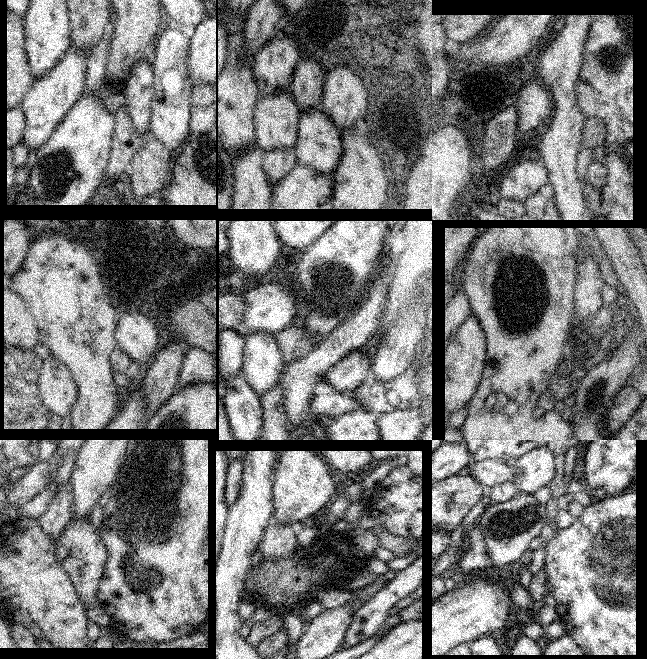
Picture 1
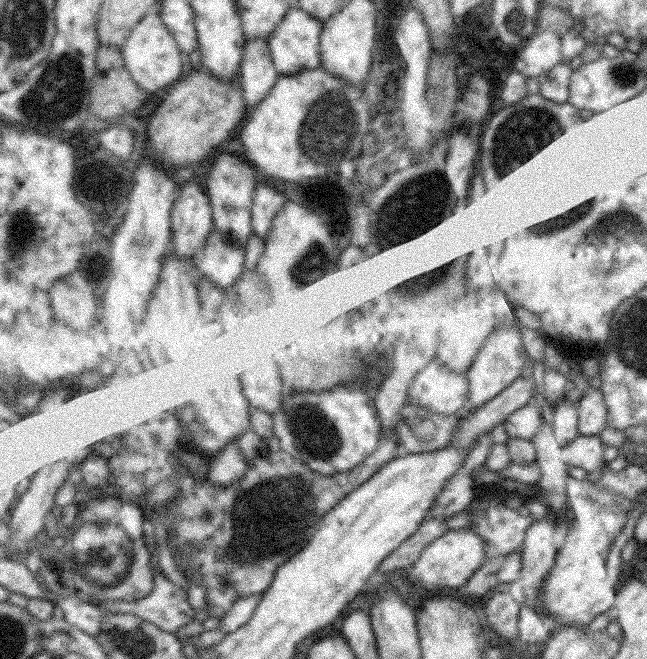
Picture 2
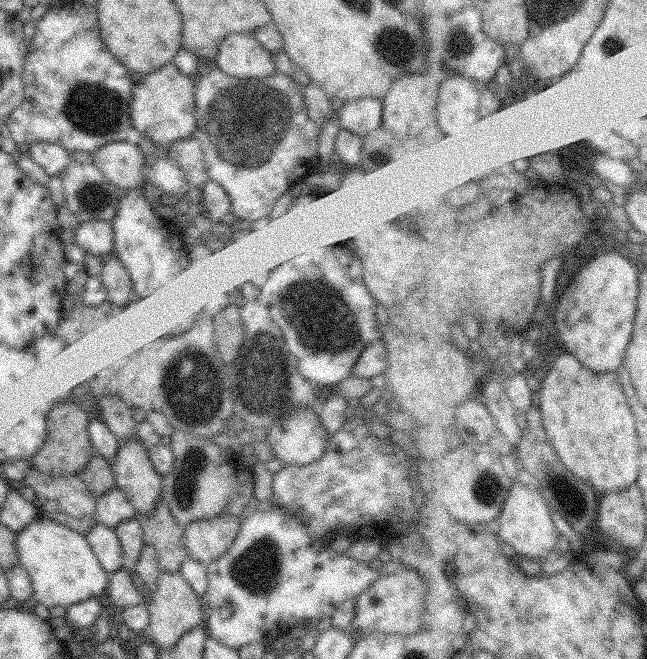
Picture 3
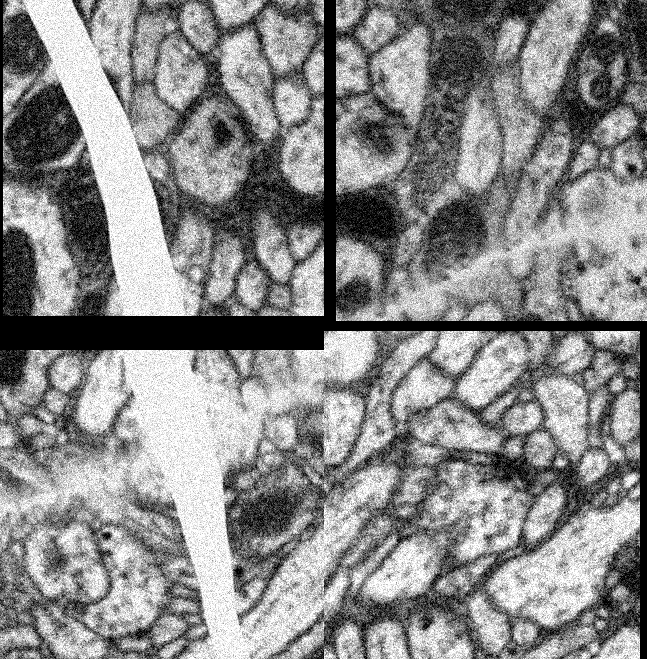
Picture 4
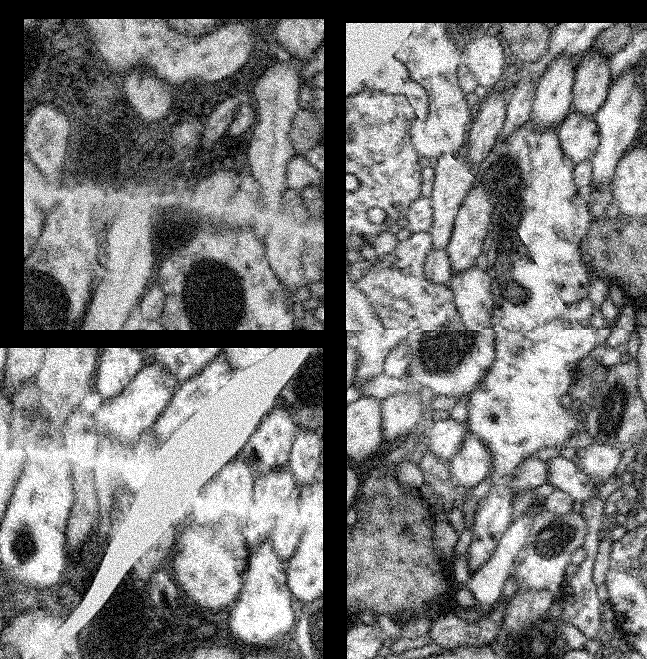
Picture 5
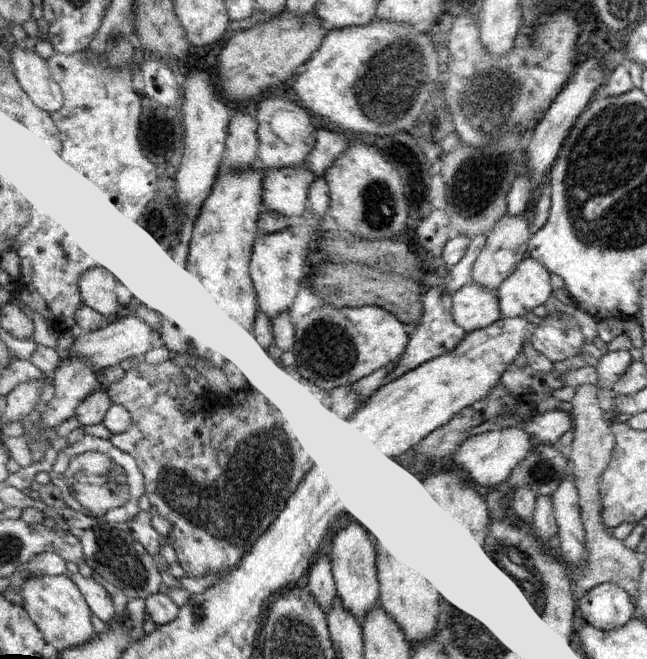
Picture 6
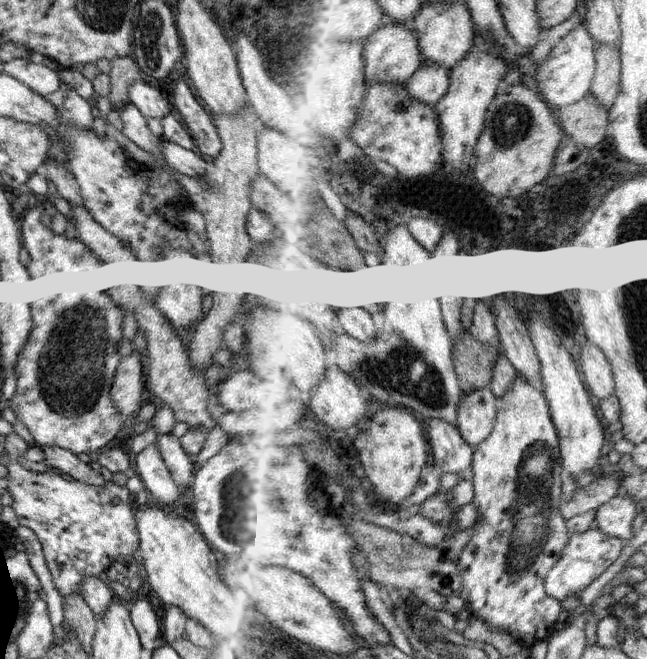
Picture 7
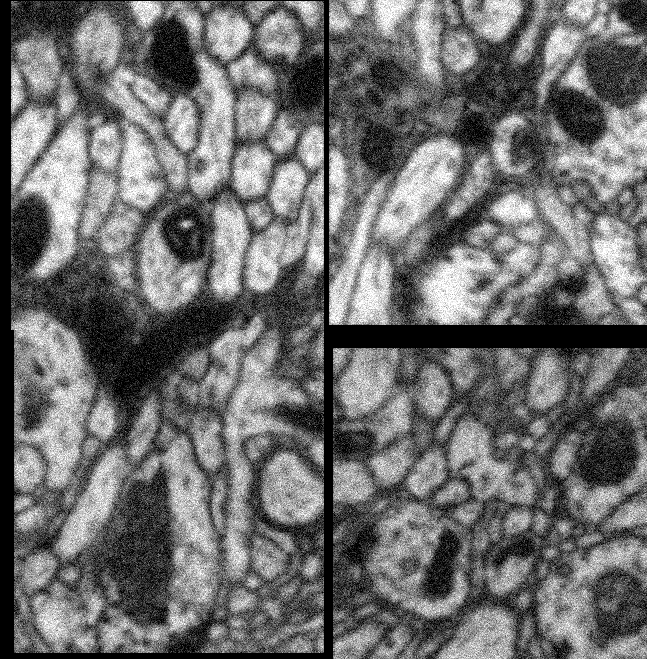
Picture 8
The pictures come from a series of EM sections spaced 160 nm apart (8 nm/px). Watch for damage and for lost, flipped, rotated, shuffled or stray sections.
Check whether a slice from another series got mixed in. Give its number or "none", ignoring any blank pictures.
3

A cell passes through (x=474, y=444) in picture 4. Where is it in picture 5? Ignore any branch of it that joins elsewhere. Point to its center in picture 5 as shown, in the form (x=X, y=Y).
(x=567, y=475)

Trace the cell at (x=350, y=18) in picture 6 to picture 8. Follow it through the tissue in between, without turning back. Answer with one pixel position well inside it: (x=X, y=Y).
(x=287, y=193)

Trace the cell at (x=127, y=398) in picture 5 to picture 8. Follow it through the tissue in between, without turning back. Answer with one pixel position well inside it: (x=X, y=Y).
(x=183, y=124)

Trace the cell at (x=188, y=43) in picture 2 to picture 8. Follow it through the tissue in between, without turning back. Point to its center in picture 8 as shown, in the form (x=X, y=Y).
(x=151, y=93)

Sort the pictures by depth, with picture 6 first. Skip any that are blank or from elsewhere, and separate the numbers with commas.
6, 2, 4, 7, 8, 1, 5

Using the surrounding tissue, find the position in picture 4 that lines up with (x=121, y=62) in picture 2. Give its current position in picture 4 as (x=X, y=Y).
(x=154, y=73)

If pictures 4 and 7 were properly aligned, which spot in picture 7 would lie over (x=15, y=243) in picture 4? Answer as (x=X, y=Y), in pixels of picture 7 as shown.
(x=639, y=205)

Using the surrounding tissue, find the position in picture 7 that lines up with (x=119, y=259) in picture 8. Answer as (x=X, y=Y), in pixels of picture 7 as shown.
(x=571, y=159)

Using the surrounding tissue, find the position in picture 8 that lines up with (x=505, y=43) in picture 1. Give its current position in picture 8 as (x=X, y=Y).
(x=495, y=86)

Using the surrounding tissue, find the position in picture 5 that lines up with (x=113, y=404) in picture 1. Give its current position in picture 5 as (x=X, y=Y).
(x=459, y=115)

